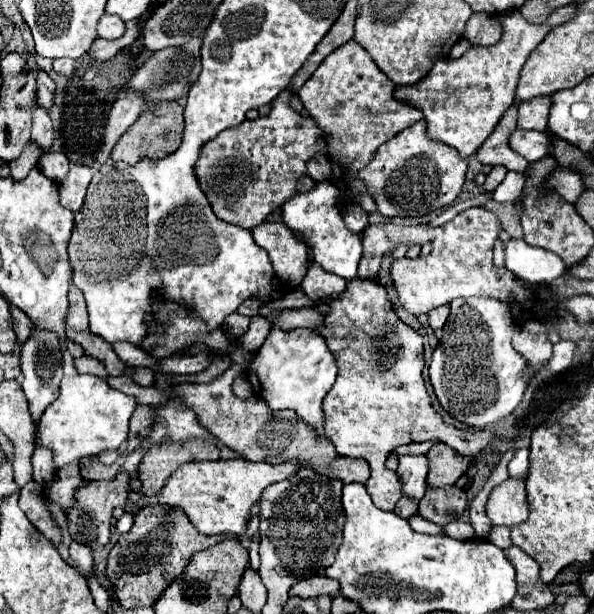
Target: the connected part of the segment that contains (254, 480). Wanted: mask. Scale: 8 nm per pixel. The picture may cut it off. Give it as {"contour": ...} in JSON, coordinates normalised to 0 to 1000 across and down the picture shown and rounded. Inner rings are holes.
{"contour":[[[412,746],[315,752],[281,779],[278,792],[264,805],[264,818],[308,831],[308,837],[332,860],[335,870],[345,873],[392,870],[402,873],[409,889],[416,893],[419,889],[416,850],[423,840],[423,827],[439,814],[439,805],[449,792],[490,779],[503,762],[507,756],[493,756],[493,752],[460,759],[449,752],[423,752]]]}

